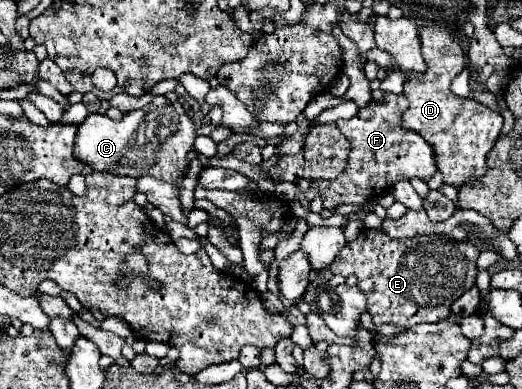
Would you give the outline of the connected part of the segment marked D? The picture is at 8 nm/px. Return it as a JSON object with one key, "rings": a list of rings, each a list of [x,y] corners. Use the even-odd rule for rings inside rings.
{"rings":[[[430,21],[420,31],[420,37],[422,57],[428,69],[424,75],[418,73],[404,83],[404,95],[410,105],[402,115],[402,127],[418,133],[432,145],[434,161],[438,171],[444,175],[444,183],[462,187],[486,173],[486,155],[500,135],[502,117],[486,105],[456,97],[450,91],[452,79],[464,69],[464,53],[458,39],[448,29],[442,29],[436,21]]]}

